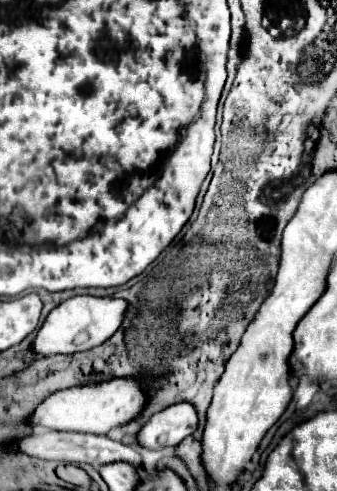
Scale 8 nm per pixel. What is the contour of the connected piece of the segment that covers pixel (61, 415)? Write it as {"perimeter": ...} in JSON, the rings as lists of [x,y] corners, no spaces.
{"perimeter":[[[114,377],[110,381],[88,383],[78,387],[68,387],[46,397],[36,411],[30,415],[30,425],[40,425],[56,431],[78,431],[78,433],[98,433],[106,435],[114,427],[124,427],[136,421],[148,405],[148,395],[134,377]]]}

